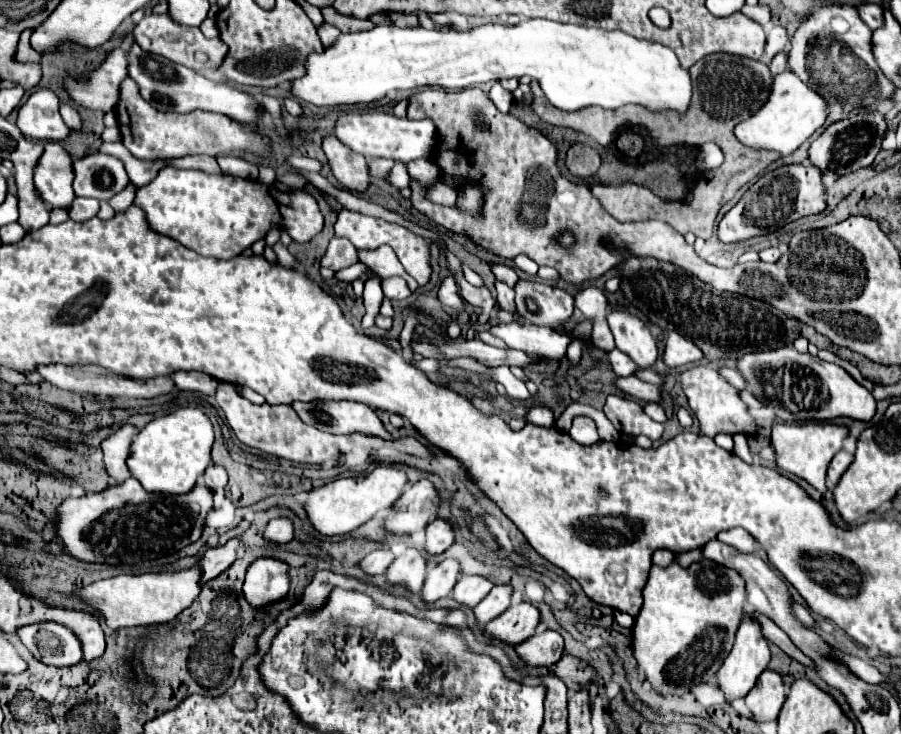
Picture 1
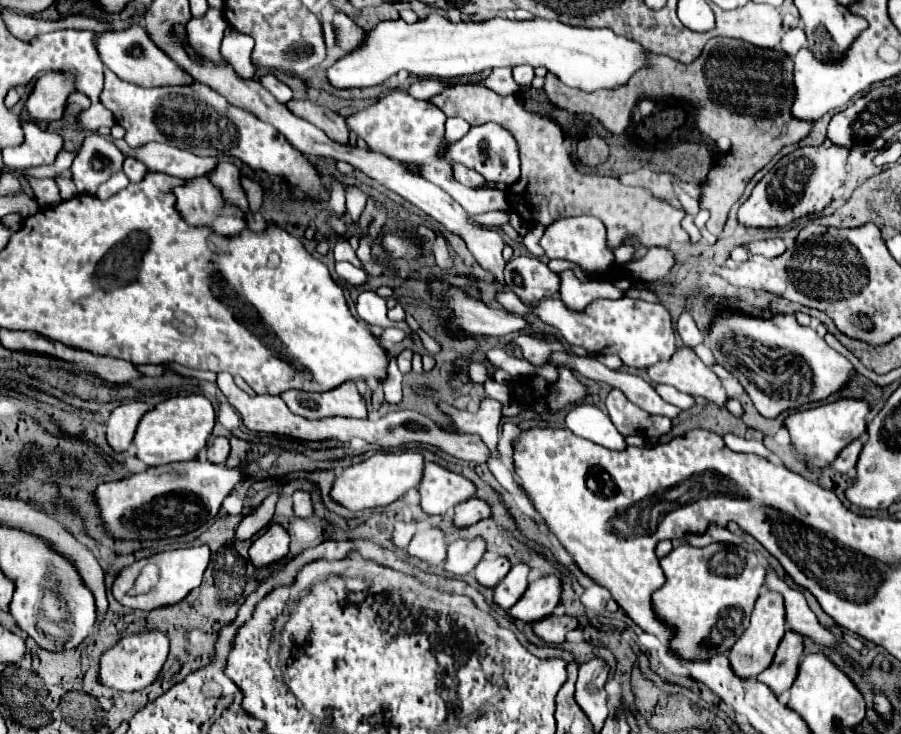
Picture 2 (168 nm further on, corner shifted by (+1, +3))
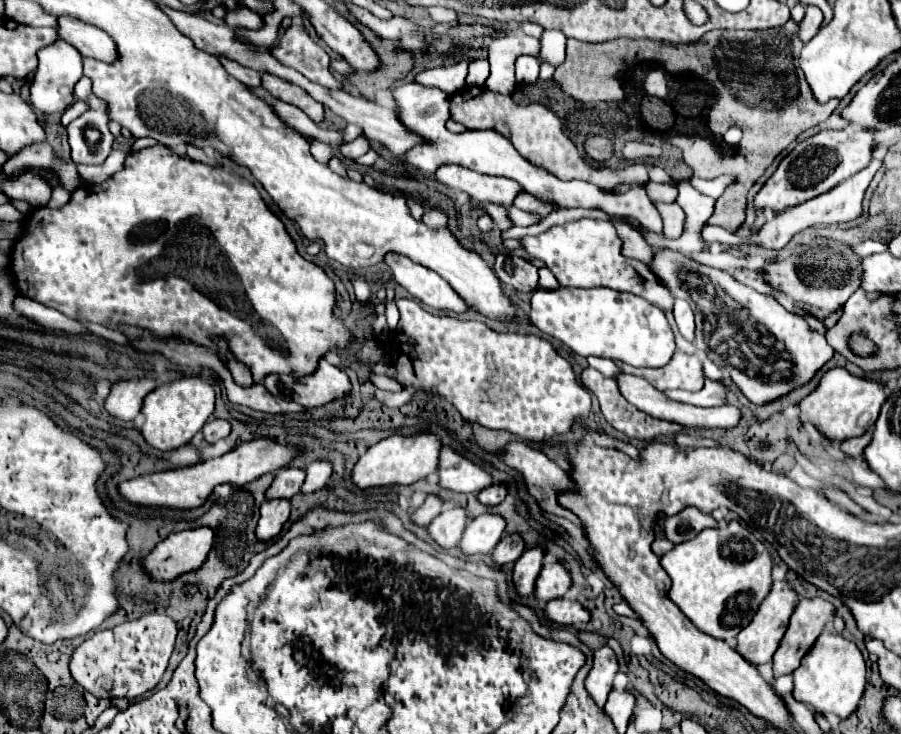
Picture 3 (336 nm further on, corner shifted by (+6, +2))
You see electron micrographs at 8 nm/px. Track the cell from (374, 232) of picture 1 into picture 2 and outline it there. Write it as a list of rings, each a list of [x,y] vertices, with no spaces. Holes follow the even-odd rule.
[[[351,185],[351,187],[347,187],[345,195],[347,195],[347,211],[349,211],[351,219],[353,219],[353,221],[359,221],[359,217],[361,217],[361,213],[363,213],[363,209],[365,209],[367,195],[365,195],[361,189],[353,187],[353,185]]]

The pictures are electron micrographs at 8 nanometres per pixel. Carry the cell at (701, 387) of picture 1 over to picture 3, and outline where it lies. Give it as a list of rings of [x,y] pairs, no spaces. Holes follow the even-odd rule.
[[[676,350],[672,360],[662,368],[634,368],[624,362],[618,362],[618,368],[626,374],[634,374],[648,380],[656,390],[680,388],[688,392],[698,392],[704,388],[704,370],[700,358],[688,356],[680,350]]]

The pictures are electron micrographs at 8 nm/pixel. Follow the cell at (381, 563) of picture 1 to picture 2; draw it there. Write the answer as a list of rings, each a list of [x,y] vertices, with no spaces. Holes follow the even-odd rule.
[[[399,521],[395,525],[395,533],[393,533],[393,543],[399,547],[399,549],[405,549],[411,541],[411,537],[415,535],[417,531],[417,521],[409,521],[409,523],[403,523]]]

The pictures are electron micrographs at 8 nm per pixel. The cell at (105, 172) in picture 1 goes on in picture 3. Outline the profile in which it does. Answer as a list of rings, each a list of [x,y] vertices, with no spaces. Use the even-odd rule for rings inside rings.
[[[90,96],[88,106],[92,110],[76,118],[66,130],[72,148],[72,162],[96,166],[102,164],[112,152],[114,136],[108,130],[108,116],[104,112],[104,102],[96,100],[96,96]]]

